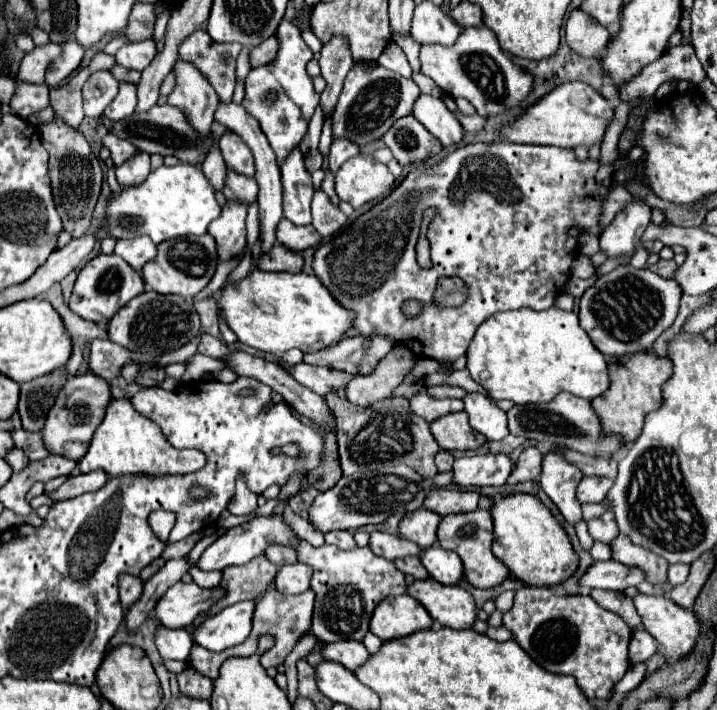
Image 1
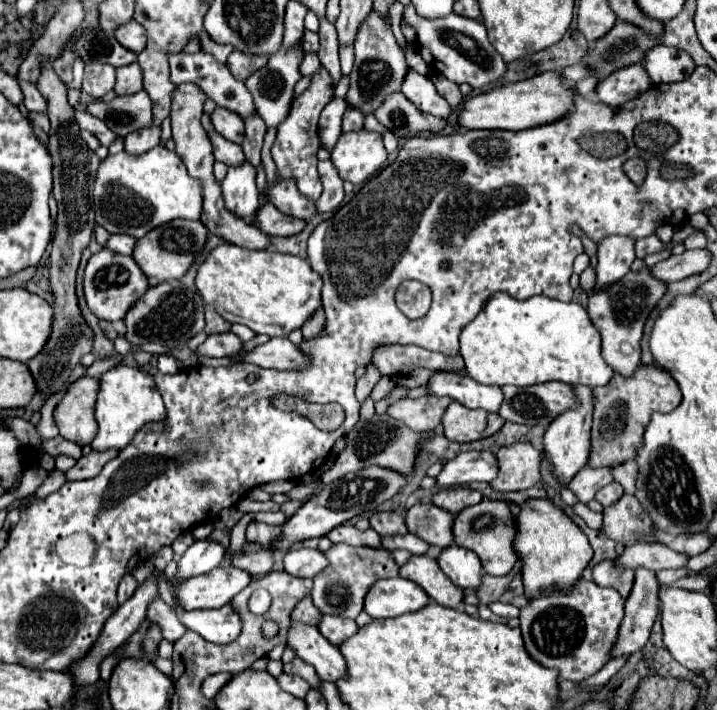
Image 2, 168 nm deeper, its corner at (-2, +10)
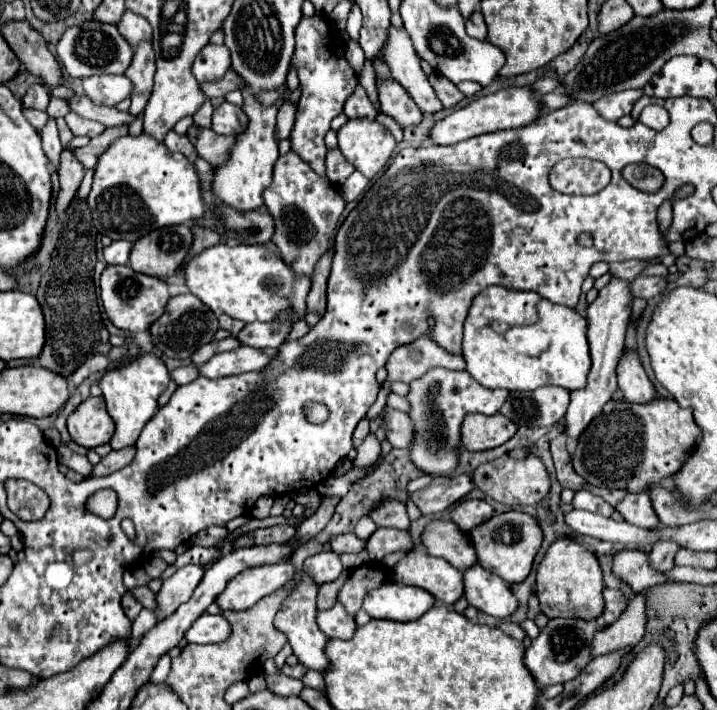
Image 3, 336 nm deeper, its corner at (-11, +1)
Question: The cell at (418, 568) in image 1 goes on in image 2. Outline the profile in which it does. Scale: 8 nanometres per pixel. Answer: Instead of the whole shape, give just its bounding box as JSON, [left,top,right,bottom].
[383,534,429,554]

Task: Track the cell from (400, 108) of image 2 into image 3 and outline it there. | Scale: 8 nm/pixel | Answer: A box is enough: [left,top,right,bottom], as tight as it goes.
[376,79,422,127]

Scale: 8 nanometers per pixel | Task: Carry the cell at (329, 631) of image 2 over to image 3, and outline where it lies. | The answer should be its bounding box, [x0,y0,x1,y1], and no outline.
[316,603,356,639]

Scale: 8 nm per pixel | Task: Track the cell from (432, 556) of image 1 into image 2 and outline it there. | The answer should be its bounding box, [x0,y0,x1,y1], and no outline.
[437,544,481,588]

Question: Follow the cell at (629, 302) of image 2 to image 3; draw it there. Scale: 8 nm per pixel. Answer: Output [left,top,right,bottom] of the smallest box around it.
[618,353,658,403]

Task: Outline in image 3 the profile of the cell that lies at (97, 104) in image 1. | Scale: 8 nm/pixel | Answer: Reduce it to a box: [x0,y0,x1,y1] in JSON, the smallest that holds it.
[84,75,132,107]

